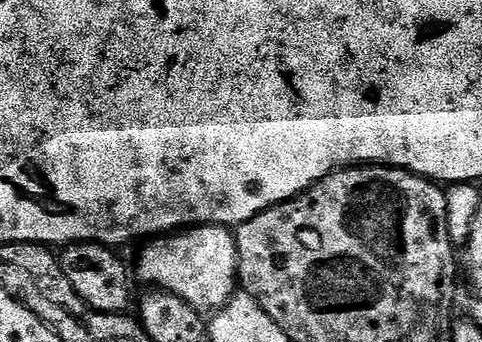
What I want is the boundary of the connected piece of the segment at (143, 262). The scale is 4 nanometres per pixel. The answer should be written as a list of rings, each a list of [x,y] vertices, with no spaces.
[[[201,225],[199,227],[189,227],[181,230],[179,233],[169,234],[167,237],[156,237],[151,241],[143,244],[144,252],[140,255],[140,260],[137,261],[136,267],[134,263],[134,275],[141,279],[144,283],[149,283],[147,286],[152,289],[159,289],[162,291],[168,291],[171,295],[177,295],[186,301],[190,306],[195,307],[197,311],[201,313],[215,313],[220,310],[221,307],[225,307],[229,299],[238,291],[238,276],[236,274],[236,237],[235,234],[227,227],[217,227],[215,225]]]

